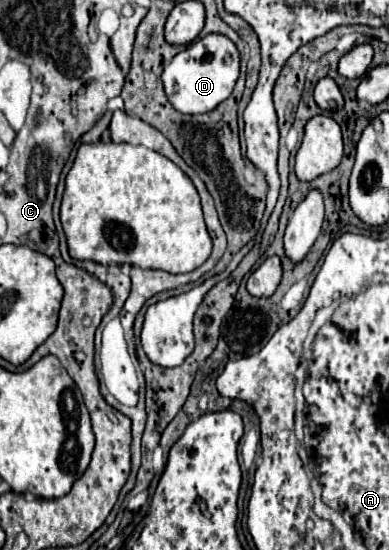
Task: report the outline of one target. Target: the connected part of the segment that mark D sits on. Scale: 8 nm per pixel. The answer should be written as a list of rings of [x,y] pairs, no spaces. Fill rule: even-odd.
[[[210,33],[208,37],[202,37],[192,45],[188,45],[164,67],[162,83],[168,101],[174,105],[176,111],[196,115],[196,113],[208,113],[218,103],[228,99],[228,95],[236,85],[238,73],[240,73],[240,55],[236,45],[220,33]],[[226,53],[232,55],[230,63],[224,63]]]

